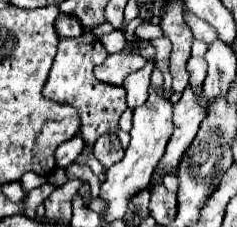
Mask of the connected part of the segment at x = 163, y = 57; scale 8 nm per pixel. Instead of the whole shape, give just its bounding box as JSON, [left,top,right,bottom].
[149,37,173,97]

